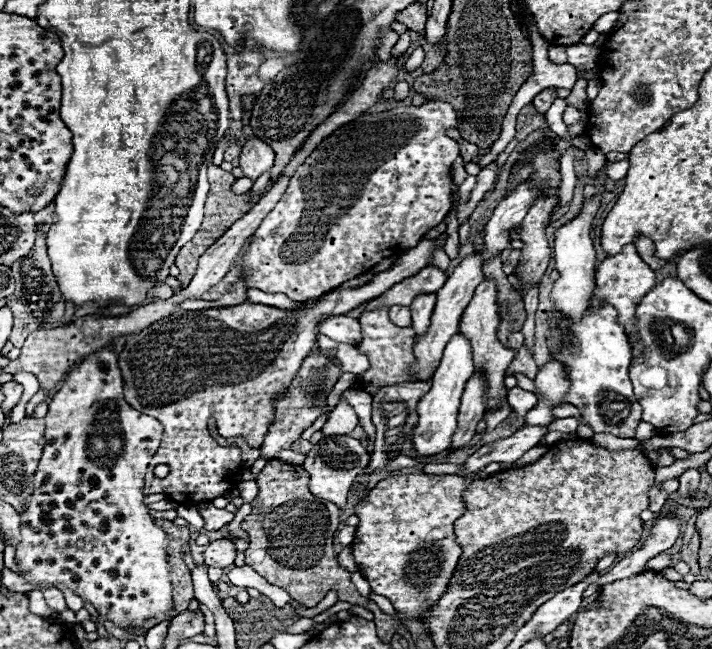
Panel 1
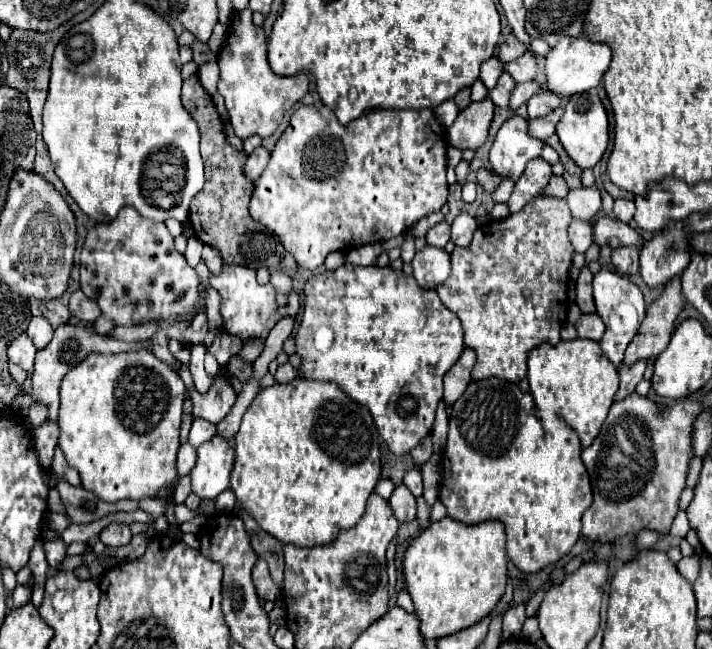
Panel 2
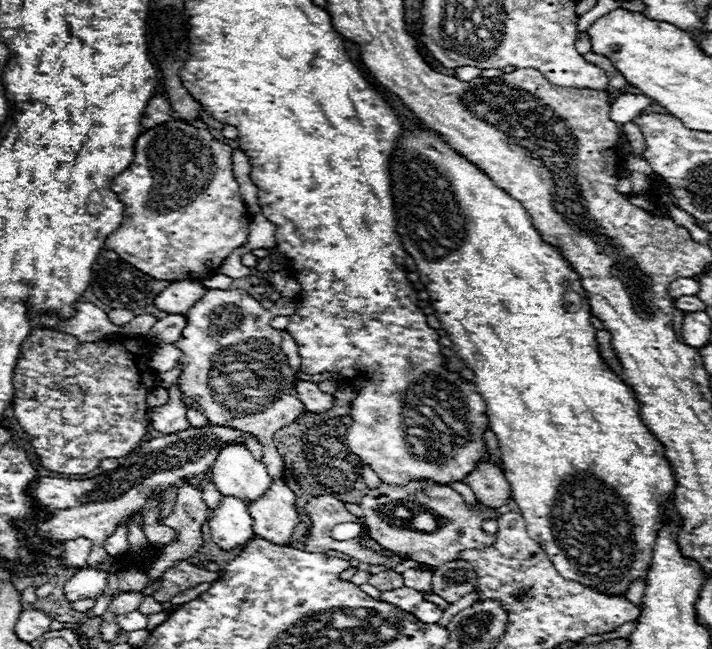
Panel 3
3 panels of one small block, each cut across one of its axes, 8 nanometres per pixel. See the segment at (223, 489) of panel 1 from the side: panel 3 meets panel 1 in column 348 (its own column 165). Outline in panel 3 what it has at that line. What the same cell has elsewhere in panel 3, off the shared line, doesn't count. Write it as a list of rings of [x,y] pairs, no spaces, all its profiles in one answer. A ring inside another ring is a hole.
[[[180,280],[172,282],[164,292],[160,292],[160,296],[156,296],[154,300],[154,306],[170,314],[186,314],[196,304],[196,300],[200,300],[202,294],[204,290],[198,282]]]

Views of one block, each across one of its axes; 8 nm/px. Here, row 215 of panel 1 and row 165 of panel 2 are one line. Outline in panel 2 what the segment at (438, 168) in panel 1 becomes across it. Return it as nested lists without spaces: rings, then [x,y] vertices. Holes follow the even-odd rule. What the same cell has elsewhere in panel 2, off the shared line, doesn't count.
[[[320,104],[318,106],[300,106],[290,118],[290,126],[276,142],[272,156],[270,156],[270,164],[266,166],[266,172],[256,182],[256,188],[254,188],[254,194],[250,200],[250,216],[280,236],[280,242],[294,256],[298,266],[308,268],[308,270],[316,270],[318,266],[324,264],[324,258],[328,256],[328,252],[352,250],[352,248],[360,248],[360,246],[374,244],[374,242],[386,242],[394,236],[408,232],[420,218],[434,214],[434,212],[440,212],[446,198],[448,198],[448,182],[446,182],[448,158],[446,158],[446,152],[448,152],[446,128],[436,126],[436,116],[432,110],[420,110],[420,112],[418,110],[378,110],[378,112],[370,112],[362,118],[342,126],[336,120],[336,116],[330,112],[330,108],[326,108],[326,106],[320,106]]]

